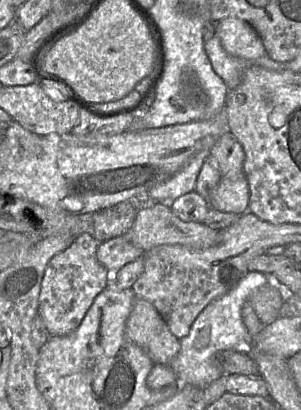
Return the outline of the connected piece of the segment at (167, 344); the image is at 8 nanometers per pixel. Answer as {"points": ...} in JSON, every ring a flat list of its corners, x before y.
{"points":[[136,300,126,322,126,335,140,346,155,365,170,366,180,348,157,310,143,300]]}

